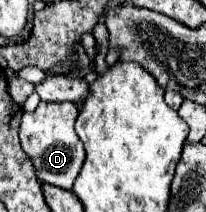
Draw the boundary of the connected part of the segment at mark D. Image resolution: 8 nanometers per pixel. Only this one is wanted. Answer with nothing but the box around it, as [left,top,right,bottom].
[19,102,85,190]

